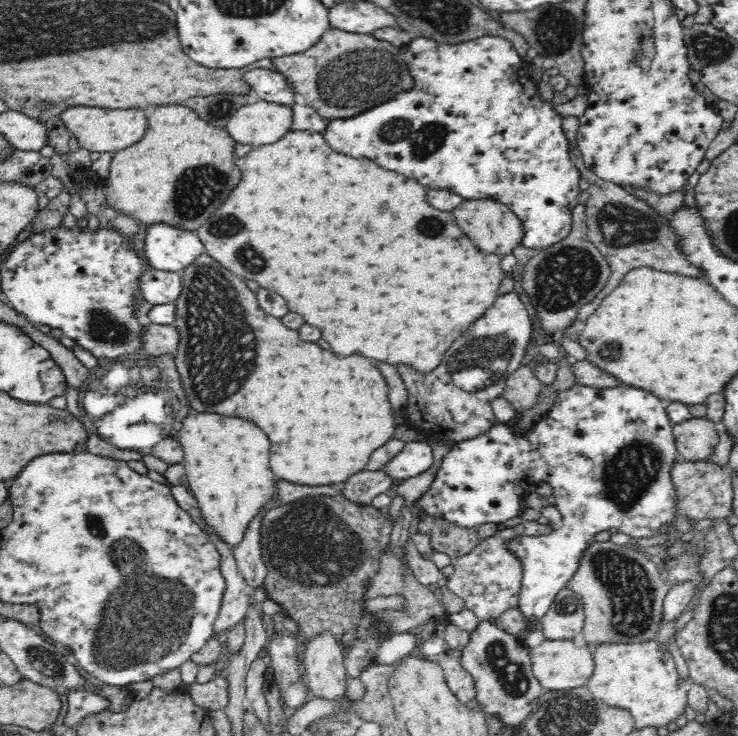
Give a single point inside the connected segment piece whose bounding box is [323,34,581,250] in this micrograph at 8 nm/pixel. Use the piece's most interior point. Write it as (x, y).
(473, 122)

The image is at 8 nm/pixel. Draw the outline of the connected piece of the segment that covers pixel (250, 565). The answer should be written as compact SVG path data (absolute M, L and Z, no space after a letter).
M265 506L262 507L252 521L248 523L248 530L244 532L242 542L233 549L233 555L248 586L252 588L262 587L267 575L261 551L262 522L266 514Z

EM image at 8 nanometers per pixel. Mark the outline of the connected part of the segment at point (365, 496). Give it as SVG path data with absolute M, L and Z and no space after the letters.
M382 469L378 472L364 470L348 478L348 482L344 484L344 497L358 505L370 505L372 499L385 493L394 481Z

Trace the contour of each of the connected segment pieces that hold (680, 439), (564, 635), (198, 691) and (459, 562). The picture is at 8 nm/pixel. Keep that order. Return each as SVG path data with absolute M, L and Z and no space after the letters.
M692 417L673 426L676 450L688 462L707 461L719 442L716 424L706 417Z
M563 588L541 618L541 630L548 640L572 640L585 623L584 605L577 592Z
M219 677L206 684L193 683L188 686L188 693L196 705L210 712L224 709L228 702L228 681Z
M523 520L514 528L497 531L468 554L452 560L453 573L447 580L447 587L464 600L465 608L471 610L480 620L496 621L506 610L518 609L518 600L523 581L520 559L511 550L508 542L522 536L546 536L553 531L550 524Z

